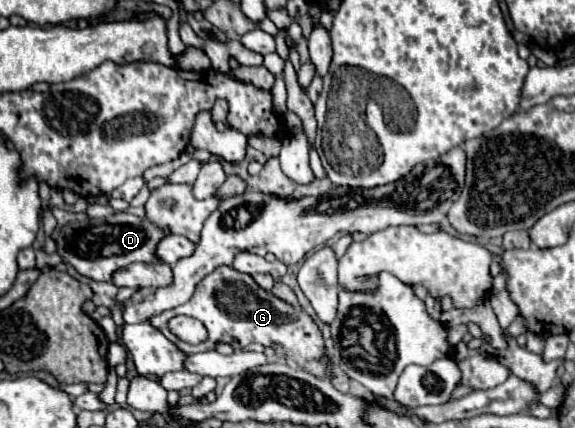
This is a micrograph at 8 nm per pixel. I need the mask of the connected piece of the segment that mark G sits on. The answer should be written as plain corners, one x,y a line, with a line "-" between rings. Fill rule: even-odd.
230,266
216,268
212,274
208,274
198,284
194,296
186,304
182,304
178,308
172,308
166,314
150,318
150,324
156,326
160,332
164,332
166,338
172,340
186,354
214,350
218,342
226,342
234,348
236,348
236,344
240,348
246,348
250,342
260,342
264,346
272,346
280,358
290,360
290,362
292,360
298,362
302,368
306,368
308,372
312,372
318,378
324,376
324,370
326,370
326,364
328,364
328,354
326,354
326,348
324,348
322,334
320,334
318,326
312,322
312,318
308,314
304,314
300,308
294,308
294,306
274,298
270,292
262,290
248,274
236,272
-
220,294
222,294
222,306
220,306
220,300
218,300
-
180,314
198,318
208,330
208,340
194,346
194,344
182,342
176,334
172,334
166,322
168,322
168,318
174,318
174,316
180,316

